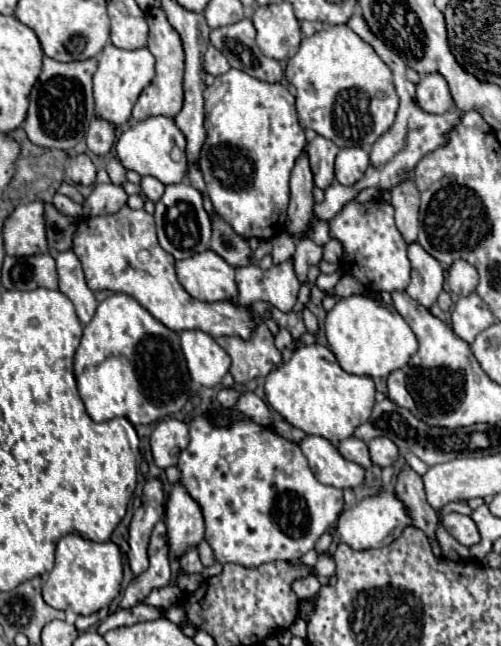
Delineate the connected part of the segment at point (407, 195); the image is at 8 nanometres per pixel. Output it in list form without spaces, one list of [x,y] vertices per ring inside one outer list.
[[[411,180],[391,190],[391,206],[395,208],[395,226],[403,234],[407,244],[417,242],[417,212],[419,212],[419,190]]]

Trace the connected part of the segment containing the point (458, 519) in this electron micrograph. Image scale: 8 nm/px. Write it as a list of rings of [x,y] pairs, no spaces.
[[[451,512],[445,516],[445,528],[447,532],[459,540],[459,544],[463,546],[473,546],[473,544],[479,544],[479,532],[477,532],[477,526],[475,522],[465,516],[465,514],[457,514],[457,512]]]

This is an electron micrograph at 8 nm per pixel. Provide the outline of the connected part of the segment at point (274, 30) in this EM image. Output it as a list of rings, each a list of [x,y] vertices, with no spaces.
[[[289,2],[257,6],[253,24],[257,30],[255,44],[269,58],[285,60],[289,52],[301,44],[299,20]]]

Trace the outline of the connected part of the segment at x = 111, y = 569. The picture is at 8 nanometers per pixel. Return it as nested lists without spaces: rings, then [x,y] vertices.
[[[67,534],[59,540],[55,552],[55,568],[43,584],[43,598],[49,606],[81,616],[89,616],[107,608],[121,590],[123,558],[117,544],[91,542],[79,534]]]

